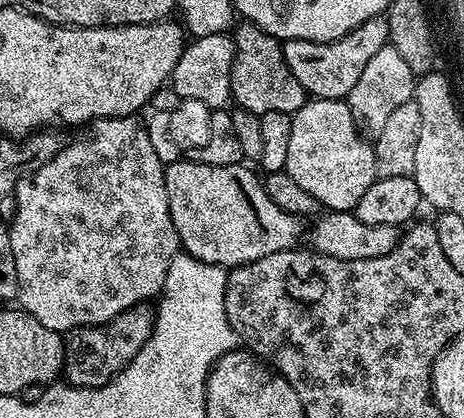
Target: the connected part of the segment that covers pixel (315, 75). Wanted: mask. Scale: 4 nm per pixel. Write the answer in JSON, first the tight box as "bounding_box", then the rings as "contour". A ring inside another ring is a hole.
{"bounding_box":[283,16,389,101],"contour":[[[383,16],[371,17],[356,29],[333,41],[286,41],[283,42],[284,58],[298,83],[313,98],[322,101],[339,101],[347,98],[352,88],[362,79],[366,63],[389,44],[388,23]]]}

